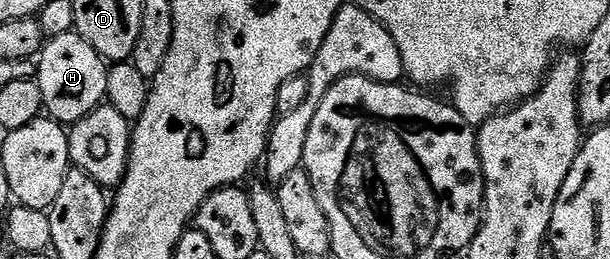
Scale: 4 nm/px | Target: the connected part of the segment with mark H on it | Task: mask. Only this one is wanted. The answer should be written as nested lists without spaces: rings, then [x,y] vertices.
[[[72,31],[50,38],[37,58],[37,80],[46,116],[64,127],[75,125],[89,115],[107,96],[108,62],[85,39]]]

